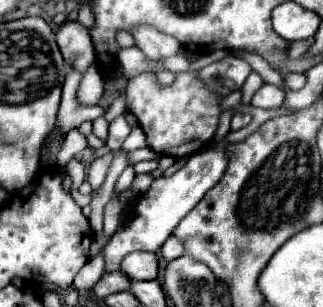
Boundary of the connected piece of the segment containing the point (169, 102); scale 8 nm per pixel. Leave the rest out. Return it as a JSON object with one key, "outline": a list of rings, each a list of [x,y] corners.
{"outline":[[[190,71],[186,73],[176,73],[176,81],[168,87],[162,87],[156,79],[156,73],[142,73],[134,79],[128,81],[126,87],[126,111],[130,111],[132,115],[136,115],[142,131],[146,133],[146,143],[154,153],[160,155],[170,155],[170,157],[188,157],[200,149],[204,149],[216,127],[218,127],[218,117],[220,117],[220,107],[218,107],[218,99],[214,97],[204,83],[199,79],[197,71]]]}

